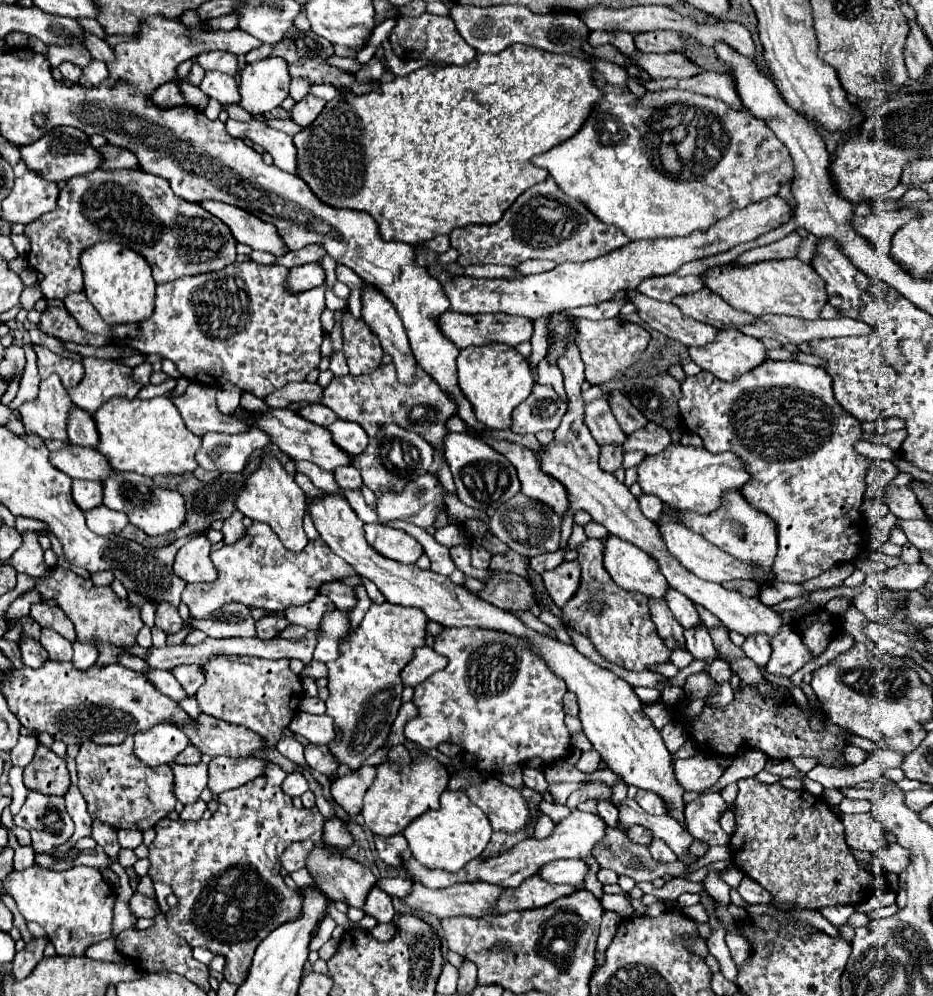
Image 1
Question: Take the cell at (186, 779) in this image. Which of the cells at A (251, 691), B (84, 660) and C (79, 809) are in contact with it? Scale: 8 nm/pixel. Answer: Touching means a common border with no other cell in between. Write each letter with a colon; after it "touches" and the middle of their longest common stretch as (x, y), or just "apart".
A: apart
B: apart
C: apart

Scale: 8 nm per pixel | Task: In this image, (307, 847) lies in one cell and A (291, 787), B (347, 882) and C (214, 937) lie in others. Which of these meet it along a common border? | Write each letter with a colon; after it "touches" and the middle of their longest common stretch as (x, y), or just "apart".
A: apart
B: touches (309, 855)
C: touches (293, 843)

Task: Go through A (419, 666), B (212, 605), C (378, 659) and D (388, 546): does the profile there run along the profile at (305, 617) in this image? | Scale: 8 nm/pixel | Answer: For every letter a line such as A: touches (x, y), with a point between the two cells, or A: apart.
A: apart
B: touches (300, 604)
C: apart
D: apart

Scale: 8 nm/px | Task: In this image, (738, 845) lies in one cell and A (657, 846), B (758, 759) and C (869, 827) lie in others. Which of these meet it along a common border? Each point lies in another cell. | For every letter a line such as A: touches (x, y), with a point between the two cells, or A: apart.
A: apart
B: touches (745, 777)
C: touches (844, 831)

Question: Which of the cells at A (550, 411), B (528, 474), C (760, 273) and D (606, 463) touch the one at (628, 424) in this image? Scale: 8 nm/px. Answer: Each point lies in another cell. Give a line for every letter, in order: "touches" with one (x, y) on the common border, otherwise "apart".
A: apart
B: apart
C: apart
D: apart

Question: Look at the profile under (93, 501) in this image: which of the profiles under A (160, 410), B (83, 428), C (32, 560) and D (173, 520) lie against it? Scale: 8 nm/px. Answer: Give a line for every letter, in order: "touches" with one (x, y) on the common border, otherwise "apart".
A: apart
B: apart
C: apart
D: touches (103, 493)

